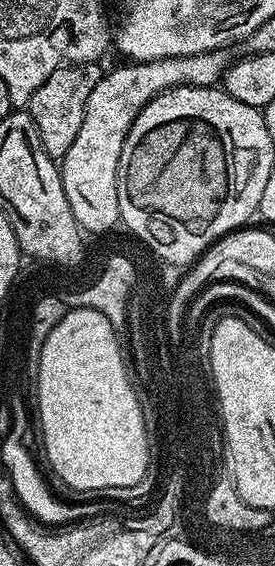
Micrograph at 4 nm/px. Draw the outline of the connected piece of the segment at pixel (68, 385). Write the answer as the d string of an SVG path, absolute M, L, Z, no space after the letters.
M73 307L47 335L39 359L35 410L41 416L45 457L57 472L56 480L60 484L80 489L85 495L107 487L131 487L143 480L151 468L144 416L130 370L125 370L117 339L119 333L99 310Z

